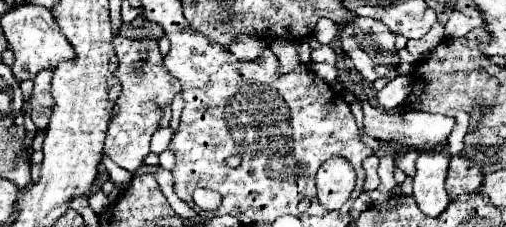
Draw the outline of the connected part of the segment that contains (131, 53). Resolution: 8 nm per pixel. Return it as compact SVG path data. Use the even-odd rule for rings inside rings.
M116 36L114 48L119 60L116 76L120 80L121 91L116 100L118 114L110 120L103 155L112 158L120 168L134 172L142 166L146 154L150 152L150 138L158 130L162 108L172 104L176 92L180 92L180 82L168 74L156 40L130 40Z

